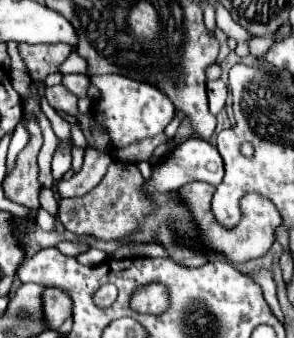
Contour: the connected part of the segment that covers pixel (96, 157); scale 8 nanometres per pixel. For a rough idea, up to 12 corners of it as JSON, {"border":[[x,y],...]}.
{"border":[[87,148],[83,168],[57,182],[61,198],[79,198],[103,180],[109,154]]}

